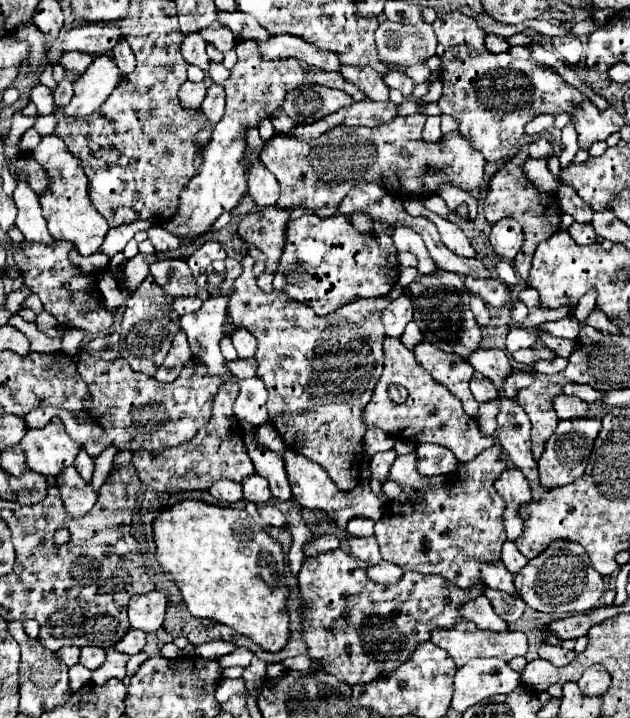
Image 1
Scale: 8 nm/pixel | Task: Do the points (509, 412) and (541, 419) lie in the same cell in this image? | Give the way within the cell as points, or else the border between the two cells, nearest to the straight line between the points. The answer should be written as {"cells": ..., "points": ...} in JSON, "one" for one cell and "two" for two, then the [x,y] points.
{"cells":"two","points":[[512,399],[513,402],[522,406],[522,409],[524,409],[531,421],[531,450],[532,455],[538,461]]}

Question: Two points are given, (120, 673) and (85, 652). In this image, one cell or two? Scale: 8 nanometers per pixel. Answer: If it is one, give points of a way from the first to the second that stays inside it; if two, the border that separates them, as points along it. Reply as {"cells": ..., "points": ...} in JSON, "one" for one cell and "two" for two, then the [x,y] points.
{"cells":"two","points":[[92,670],[99,669],[104,664],[104,661],[106,660],[105,650]]}

